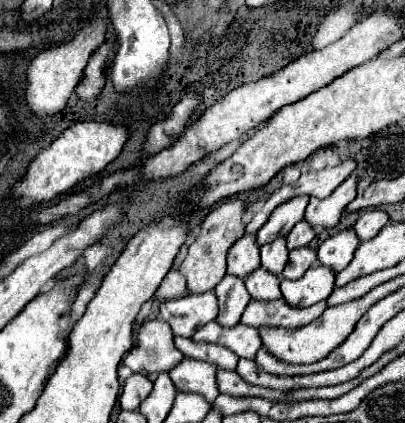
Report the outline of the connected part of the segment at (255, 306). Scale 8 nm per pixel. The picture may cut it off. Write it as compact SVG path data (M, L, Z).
M282 298L272 300L272 302L258 302L252 300L244 314L242 314L242 324L248 324L252 328L288 328L296 330L320 316L326 308L326 302L312 304L308 308L290 308Z

